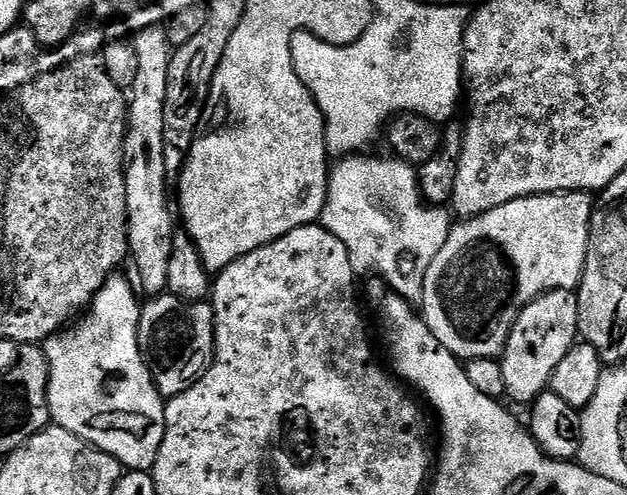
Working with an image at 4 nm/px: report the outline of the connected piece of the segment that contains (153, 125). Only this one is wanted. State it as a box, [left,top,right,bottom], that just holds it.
[124,49,178,298]

